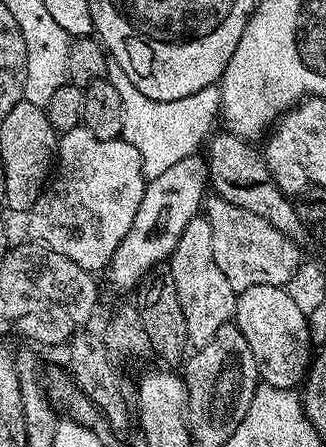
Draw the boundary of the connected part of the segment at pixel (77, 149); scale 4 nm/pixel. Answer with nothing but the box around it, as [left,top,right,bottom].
[26,125,145,271]

